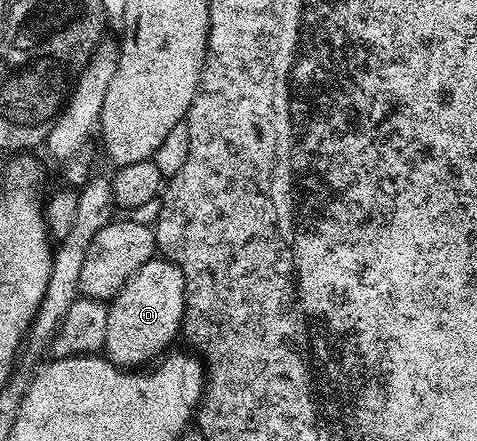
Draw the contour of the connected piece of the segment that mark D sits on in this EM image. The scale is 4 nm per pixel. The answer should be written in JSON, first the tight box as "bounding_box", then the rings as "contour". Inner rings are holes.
{"bounding_box":[104,262,185,369],"contour":[[[176,262],[170,267],[138,267],[138,271],[127,280],[116,296],[108,305],[106,323],[106,339],[104,340],[104,353],[109,361],[119,365],[120,368],[134,369],[146,362],[159,351],[165,352],[168,346],[181,332],[185,313],[185,287],[184,273]]]}

